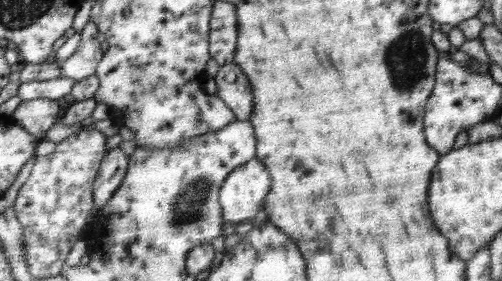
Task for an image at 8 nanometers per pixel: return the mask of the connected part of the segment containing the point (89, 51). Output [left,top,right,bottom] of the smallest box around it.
[59,19,104,81]

